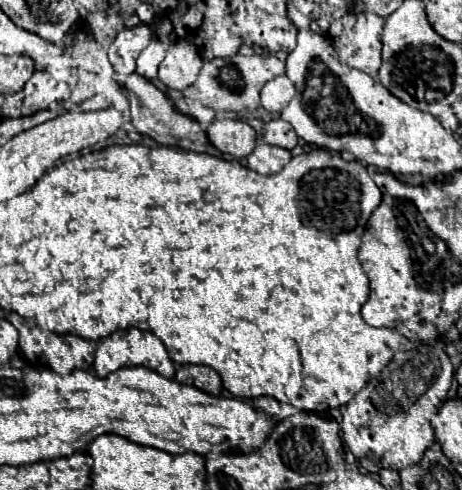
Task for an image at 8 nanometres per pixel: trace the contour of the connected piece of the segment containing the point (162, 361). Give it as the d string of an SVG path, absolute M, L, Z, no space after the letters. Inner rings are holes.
M131 327L131 329L125 329L125 331L111 333L109 337L99 341L97 353L95 353L95 371L97 371L99 377L107 377L109 373L117 371L119 367L129 367L129 365L149 367L149 369L157 371L161 377L167 377L167 379L175 377L175 363L171 361L165 345L149 329Z

